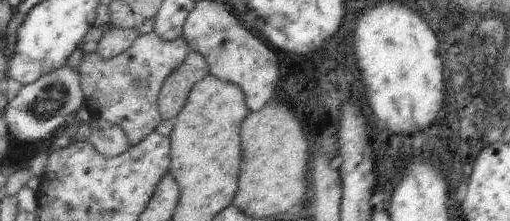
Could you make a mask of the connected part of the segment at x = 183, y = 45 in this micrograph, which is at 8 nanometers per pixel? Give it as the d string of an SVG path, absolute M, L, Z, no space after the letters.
M154 30L140 34L124 53L112 59L102 59L98 52L82 58L81 86L85 107L93 117L109 120L123 127L131 146L140 143L158 127L161 115L157 99L164 80L172 73L192 49L182 35L174 41L160 41Z

